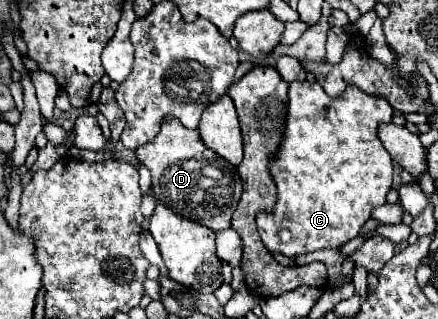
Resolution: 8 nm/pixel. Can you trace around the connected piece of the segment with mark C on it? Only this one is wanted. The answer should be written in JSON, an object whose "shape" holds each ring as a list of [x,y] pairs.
{"shape":[[[316,81],[290,83],[288,115],[282,141],[274,159],[270,161],[270,175],[276,183],[278,195],[270,211],[256,213],[256,227],[268,251],[278,251],[286,257],[310,253],[316,249],[338,249],[354,239],[362,225],[370,219],[372,209],[386,203],[386,193],[392,187],[392,159],[378,141],[378,125],[392,121],[392,107],[388,101],[370,97],[358,87],[348,87],[340,97],[332,99]]]}

